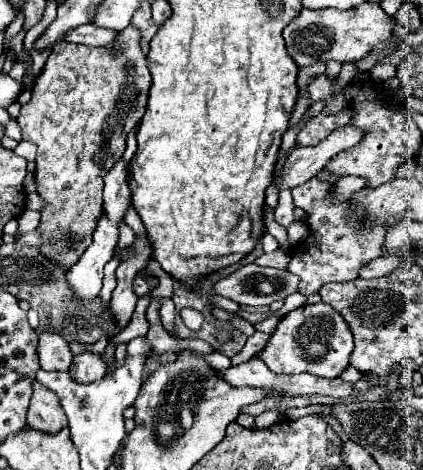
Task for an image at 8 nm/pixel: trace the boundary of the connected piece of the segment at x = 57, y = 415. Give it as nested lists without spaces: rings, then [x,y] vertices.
[[[34,382],[32,388],[34,394],[28,408],[28,426],[46,434],[56,434],[66,428],[66,414],[62,414],[62,406],[58,406],[58,396],[38,382]]]

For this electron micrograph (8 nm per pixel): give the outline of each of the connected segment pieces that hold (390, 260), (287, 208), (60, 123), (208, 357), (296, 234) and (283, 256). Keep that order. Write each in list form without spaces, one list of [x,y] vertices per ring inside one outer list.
[[[380,256],[372,262],[368,262],[366,266],[362,266],[360,270],[360,278],[378,278],[378,276],[386,276],[390,274],[396,266],[400,264],[400,260],[396,256]]]
[[[284,190],[280,192],[280,202],[278,202],[278,208],[274,210],[274,220],[282,226],[288,226],[294,216],[292,216],[292,210],[294,210],[294,204],[292,204],[292,194],[290,190]]]
[[[128,26],[118,34],[118,46],[122,52],[110,54],[106,48],[90,48],[82,44],[56,42],[50,50],[50,56],[44,64],[44,70],[32,86],[32,100],[22,106],[18,124],[22,128],[22,140],[30,140],[38,146],[36,152],[36,184],[38,194],[44,198],[46,206],[42,210],[42,222],[38,230],[42,232],[44,244],[42,254],[50,260],[72,266],[80,254],[92,242],[92,232],[96,220],[102,214],[102,188],[104,174],[114,166],[114,162],[124,154],[128,132],[140,124],[148,90],[150,90],[150,70],[146,56],[140,50],[140,32],[134,26]]]
[[[194,352],[194,356],[202,356],[210,366],[216,366],[216,368],[228,368],[230,366],[230,358],[226,358],[220,352],[210,352],[210,354],[198,354],[198,352]]]
[[[292,222],[290,226],[288,226],[288,238],[290,238],[290,244],[298,244],[298,242],[302,242],[304,238],[308,238],[308,226],[306,224],[302,224],[302,222]]]
[[[280,248],[272,254],[262,254],[260,258],[256,258],[258,266],[270,266],[270,268],[286,268],[288,262],[290,262],[290,254]]]

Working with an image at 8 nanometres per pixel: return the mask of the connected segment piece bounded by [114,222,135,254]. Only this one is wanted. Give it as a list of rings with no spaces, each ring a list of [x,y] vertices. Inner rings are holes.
[[[125,223],[120,224],[119,240],[114,254],[118,254],[120,250],[133,244],[135,240],[135,234],[133,230]]]

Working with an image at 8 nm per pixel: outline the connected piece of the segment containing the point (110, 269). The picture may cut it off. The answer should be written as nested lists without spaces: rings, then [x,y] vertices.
[[[114,255],[104,267],[103,286],[99,293],[99,296],[102,298],[104,308],[109,304],[111,300],[111,294],[116,287],[117,282],[115,271],[119,264],[120,261],[116,258],[116,255]]]

